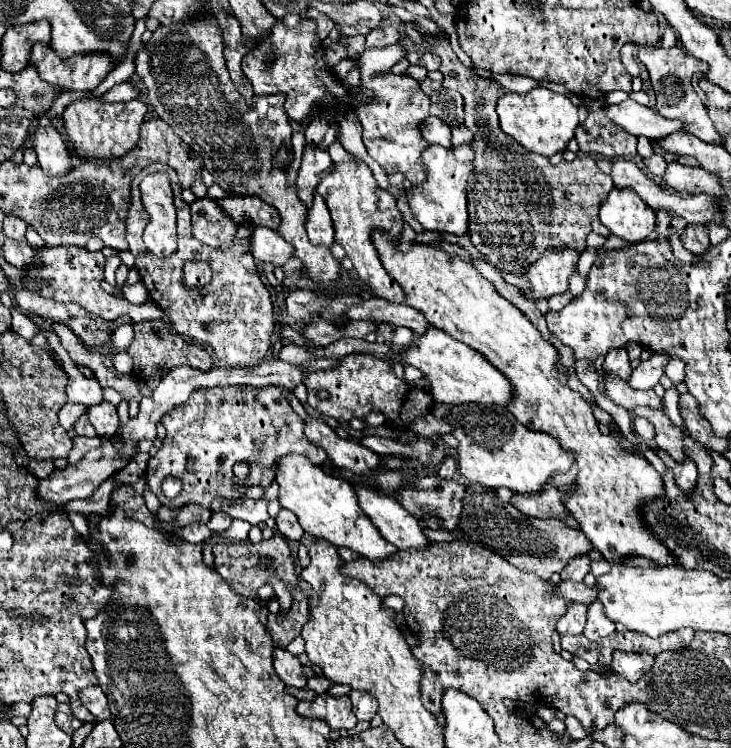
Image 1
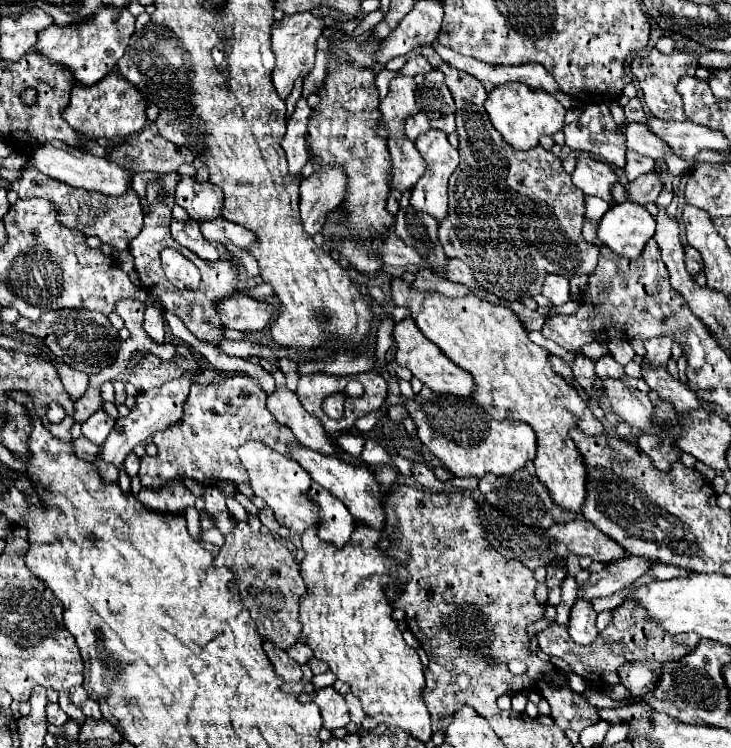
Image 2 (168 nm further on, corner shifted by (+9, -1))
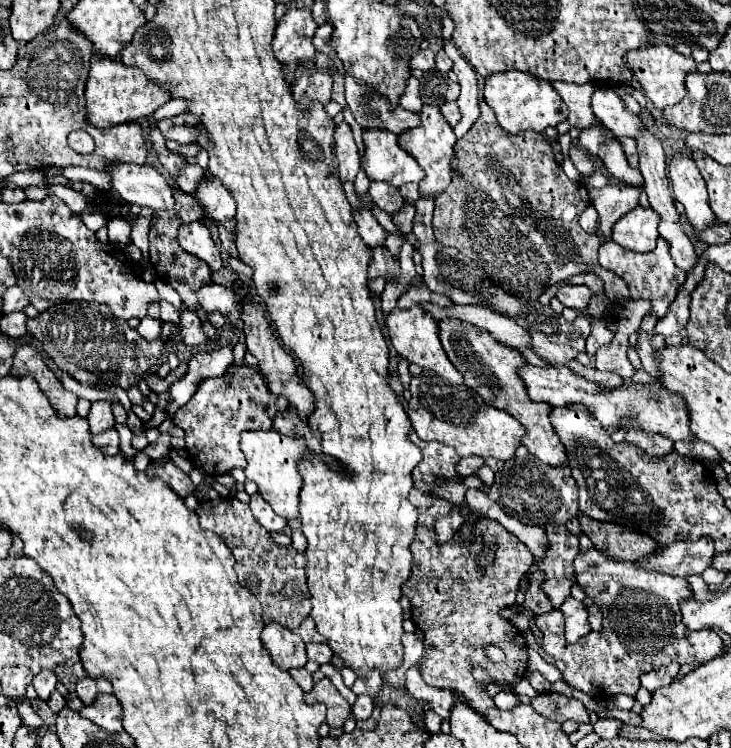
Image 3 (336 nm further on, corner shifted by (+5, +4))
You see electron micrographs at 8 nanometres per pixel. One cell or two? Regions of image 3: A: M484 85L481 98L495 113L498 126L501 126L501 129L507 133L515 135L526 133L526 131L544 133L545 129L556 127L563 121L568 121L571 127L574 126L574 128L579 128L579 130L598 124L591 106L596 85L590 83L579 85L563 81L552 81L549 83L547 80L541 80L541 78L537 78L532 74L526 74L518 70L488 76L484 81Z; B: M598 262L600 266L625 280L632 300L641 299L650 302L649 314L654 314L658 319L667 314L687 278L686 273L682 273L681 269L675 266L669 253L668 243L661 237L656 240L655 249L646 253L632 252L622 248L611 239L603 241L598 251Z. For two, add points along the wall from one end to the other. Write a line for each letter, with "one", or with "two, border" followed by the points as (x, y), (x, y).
A: two, border (550, 83), (566, 105), (567, 120)
B: one

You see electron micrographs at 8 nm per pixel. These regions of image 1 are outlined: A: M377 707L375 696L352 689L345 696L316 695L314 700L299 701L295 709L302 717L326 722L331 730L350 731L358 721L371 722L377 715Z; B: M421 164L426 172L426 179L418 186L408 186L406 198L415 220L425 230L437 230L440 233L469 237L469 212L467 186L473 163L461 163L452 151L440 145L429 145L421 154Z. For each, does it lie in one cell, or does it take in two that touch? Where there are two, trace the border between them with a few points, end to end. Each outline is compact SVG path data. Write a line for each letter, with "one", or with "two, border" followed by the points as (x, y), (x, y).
A: two, border (347, 694), (353, 714), (359, 720)
B: one

